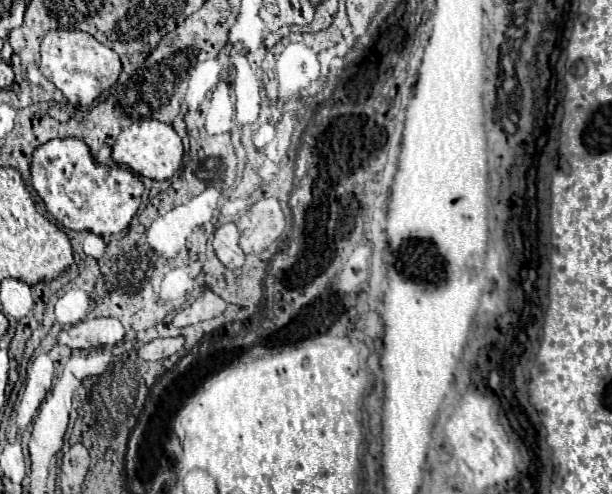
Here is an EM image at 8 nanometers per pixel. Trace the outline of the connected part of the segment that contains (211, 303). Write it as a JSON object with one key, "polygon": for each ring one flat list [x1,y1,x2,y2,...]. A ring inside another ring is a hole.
{"polygon":[[204,291,192,305,180,309,172,323,174,327,188,327,188,325,196,325,200,321,208,321,208,319,214,319,216,315,224,313,226,309,226,303,222,297,214,295,212,291]]}

